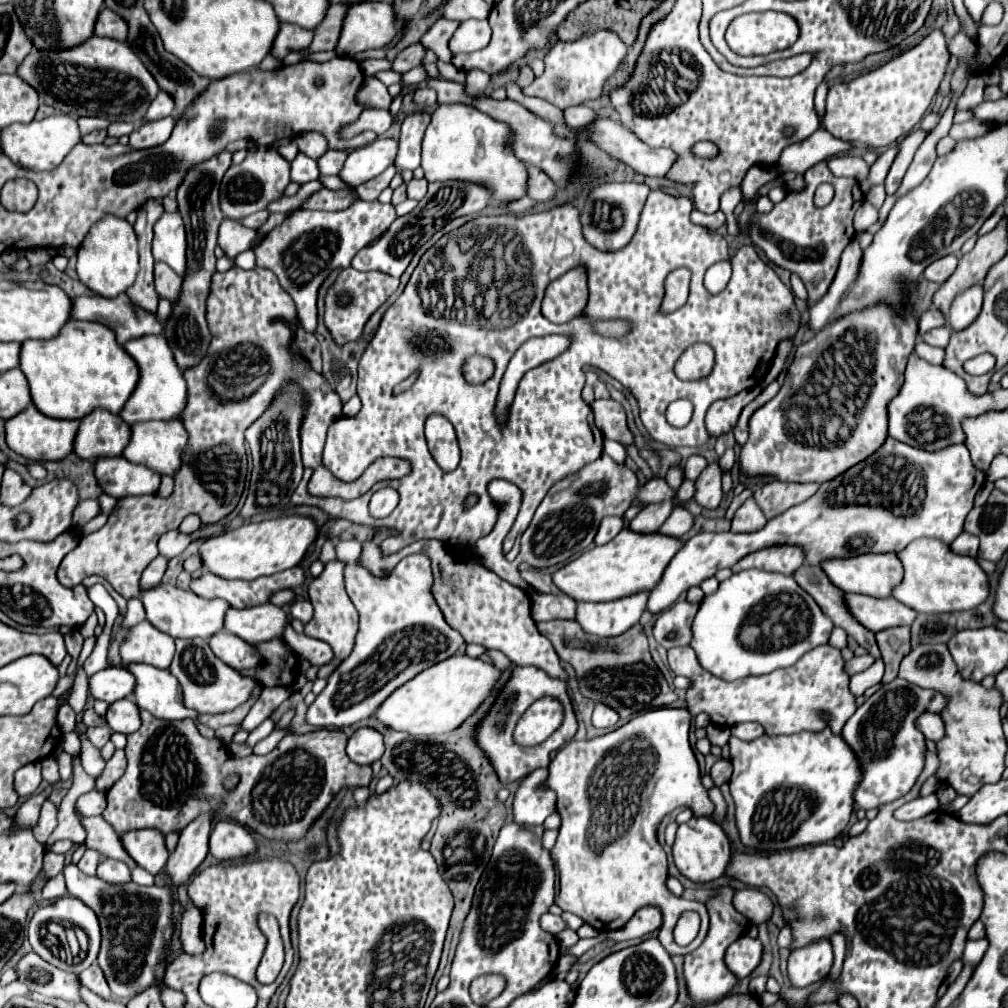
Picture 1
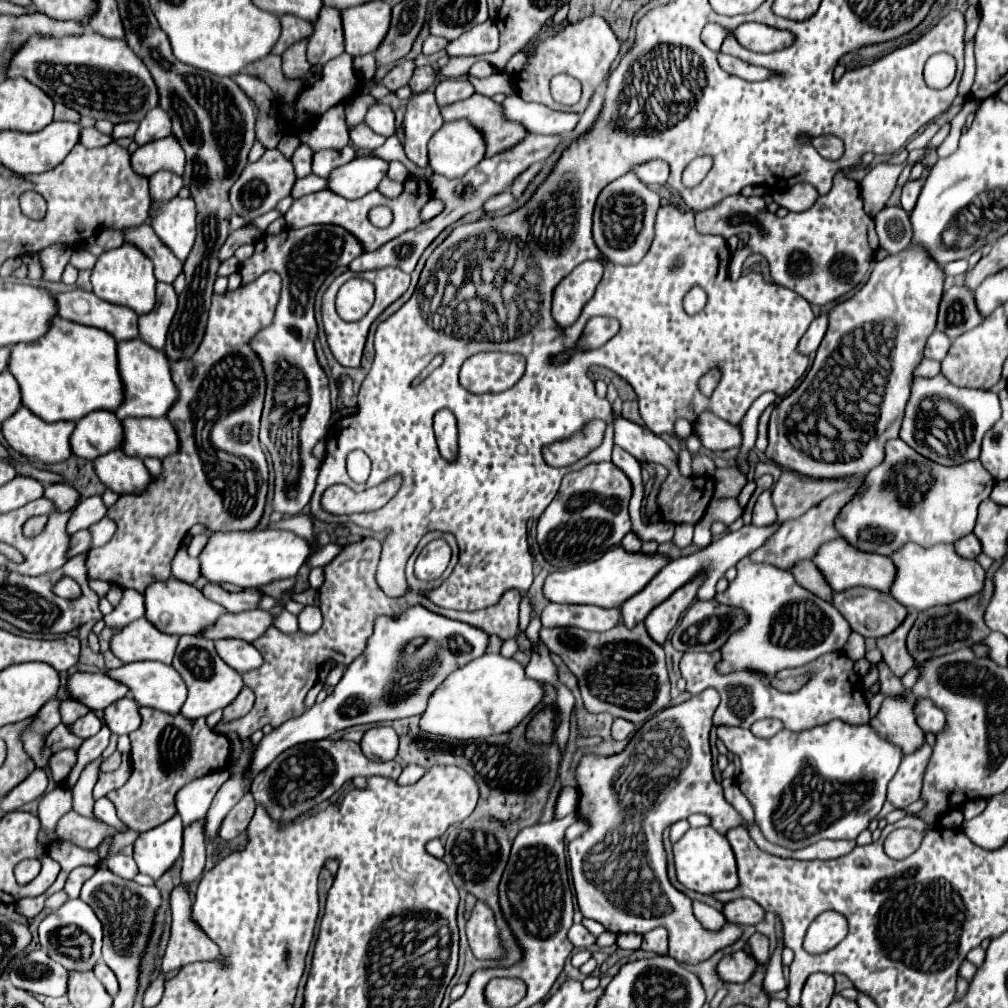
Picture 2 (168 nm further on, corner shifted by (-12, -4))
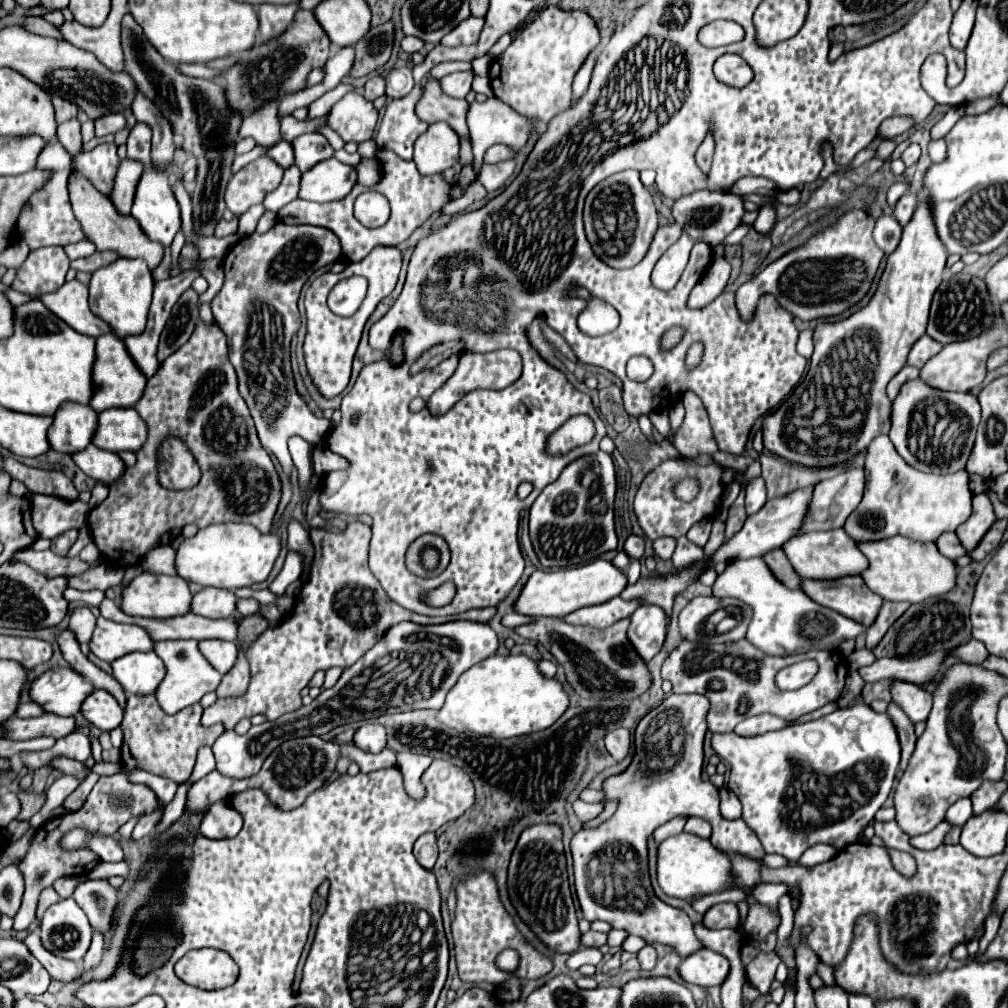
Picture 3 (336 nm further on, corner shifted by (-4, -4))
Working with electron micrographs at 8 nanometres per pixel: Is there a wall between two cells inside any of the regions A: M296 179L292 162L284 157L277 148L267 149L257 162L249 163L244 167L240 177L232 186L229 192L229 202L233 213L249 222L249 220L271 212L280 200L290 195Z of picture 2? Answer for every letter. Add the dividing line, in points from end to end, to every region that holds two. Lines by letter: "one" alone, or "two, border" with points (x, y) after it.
A: one

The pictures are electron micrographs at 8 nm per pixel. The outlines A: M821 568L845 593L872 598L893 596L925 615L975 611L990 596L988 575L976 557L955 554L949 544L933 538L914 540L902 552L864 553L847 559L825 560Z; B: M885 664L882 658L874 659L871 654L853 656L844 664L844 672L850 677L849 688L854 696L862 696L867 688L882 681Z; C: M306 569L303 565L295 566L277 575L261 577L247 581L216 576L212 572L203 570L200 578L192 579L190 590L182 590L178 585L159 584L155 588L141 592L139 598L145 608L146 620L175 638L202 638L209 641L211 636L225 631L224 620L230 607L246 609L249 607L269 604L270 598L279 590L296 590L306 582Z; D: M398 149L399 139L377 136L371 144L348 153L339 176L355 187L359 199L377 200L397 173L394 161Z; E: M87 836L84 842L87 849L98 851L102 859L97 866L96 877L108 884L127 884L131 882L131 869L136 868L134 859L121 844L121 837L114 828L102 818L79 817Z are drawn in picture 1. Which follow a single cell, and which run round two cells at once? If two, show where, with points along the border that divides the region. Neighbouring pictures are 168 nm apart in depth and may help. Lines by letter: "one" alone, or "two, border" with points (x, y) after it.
A: two, border (897, 553), (897, 557), (902, 564), (903, 576), (893, 589), (892, 595)
B: two, border (874, 659), (866, 669), (850, 677)
C: two, border (189, 590), (202, 597), (223, 598), (230, 606)
D: two, border (393, 165), (389, 165), (378, 175), (354, 186)
E: two, border (102, 858), (117, 859), (131, 868)

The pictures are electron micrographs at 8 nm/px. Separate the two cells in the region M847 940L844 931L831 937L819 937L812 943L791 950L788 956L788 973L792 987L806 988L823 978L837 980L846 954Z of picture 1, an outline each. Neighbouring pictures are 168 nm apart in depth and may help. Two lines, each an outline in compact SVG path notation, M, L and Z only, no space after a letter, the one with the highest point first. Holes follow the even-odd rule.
M836 931L831 934L831 942L834 951L834 964L829 973L829 978L837 980L841 974L841 968L846 954L847 940L844 931Z
M819 937L812 943L791 950L788 956L788 973L792 987L806 988L829 977L834 964L831 937Z

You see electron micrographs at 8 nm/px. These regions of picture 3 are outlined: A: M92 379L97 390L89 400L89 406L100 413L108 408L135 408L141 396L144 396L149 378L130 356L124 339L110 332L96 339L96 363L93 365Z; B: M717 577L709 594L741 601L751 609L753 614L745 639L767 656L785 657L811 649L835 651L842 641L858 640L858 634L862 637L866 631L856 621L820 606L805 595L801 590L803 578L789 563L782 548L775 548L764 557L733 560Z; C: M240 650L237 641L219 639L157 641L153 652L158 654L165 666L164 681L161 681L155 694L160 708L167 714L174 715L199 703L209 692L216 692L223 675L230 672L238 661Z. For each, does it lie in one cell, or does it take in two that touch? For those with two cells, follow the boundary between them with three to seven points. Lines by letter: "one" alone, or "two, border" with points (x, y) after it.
A: one
B: two, border (763, 557), (763, 561), (768, 569), (782, 583), (792, 589), (800, 589)
C: two, border (199, 641), (199, 651), (222, 675)

